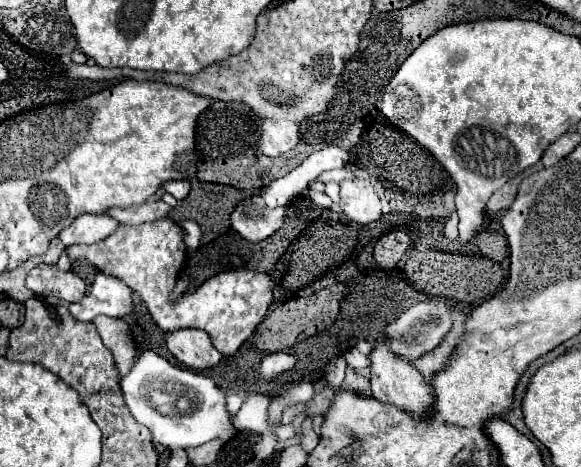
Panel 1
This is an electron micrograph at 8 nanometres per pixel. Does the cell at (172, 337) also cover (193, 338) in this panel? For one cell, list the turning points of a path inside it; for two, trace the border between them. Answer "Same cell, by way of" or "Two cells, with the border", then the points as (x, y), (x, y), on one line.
Same cell, by way of (182, 338)

